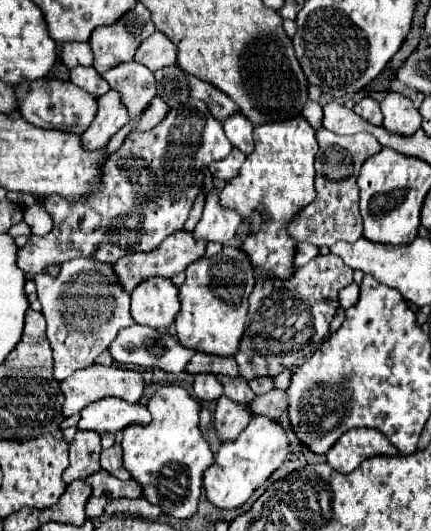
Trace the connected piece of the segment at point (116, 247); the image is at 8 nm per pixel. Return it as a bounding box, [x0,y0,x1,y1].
[16,98,232,274]

